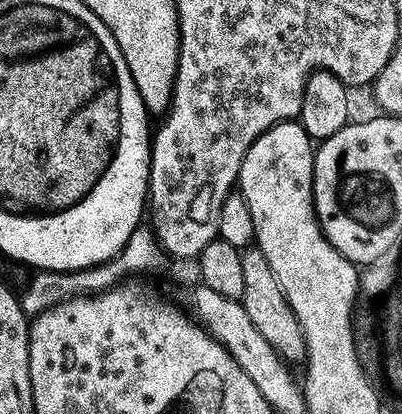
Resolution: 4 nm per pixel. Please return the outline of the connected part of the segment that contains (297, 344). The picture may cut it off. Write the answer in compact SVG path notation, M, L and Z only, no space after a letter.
M248 248L240 255L242 260L242 296L239 301L244 303L246 316L254 323L254 328L262 332L266 344L270 344L279 352L281 358L289 364L303 363L306 358L304 348L304 330L298 324L278 280L274 276L274 268L270 268L270 260L259 248Z

